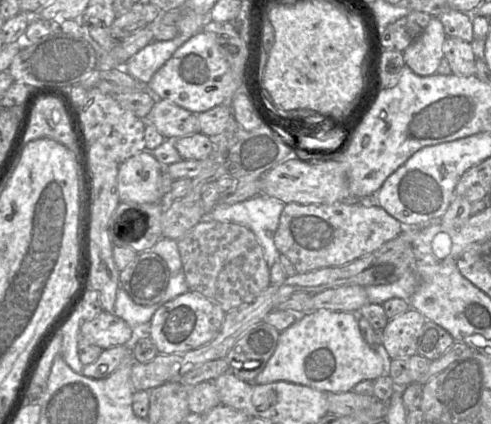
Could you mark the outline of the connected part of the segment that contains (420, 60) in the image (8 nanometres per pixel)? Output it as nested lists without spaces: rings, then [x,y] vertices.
[[[432,17],[423,32],[402,51],[405,64],[419,76],[437,72],[444,58],[443,44],[447,38],[438,17]]]

